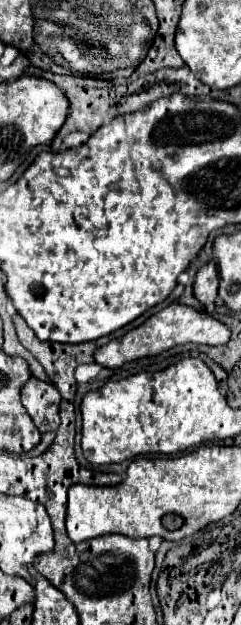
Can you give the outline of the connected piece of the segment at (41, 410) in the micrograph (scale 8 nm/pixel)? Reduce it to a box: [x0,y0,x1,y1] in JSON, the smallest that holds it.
[22,378,60,432]

